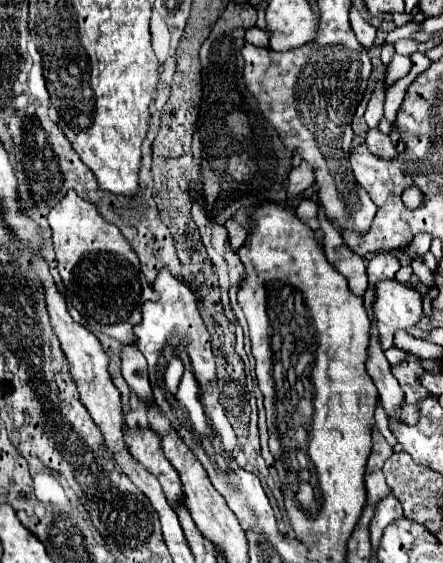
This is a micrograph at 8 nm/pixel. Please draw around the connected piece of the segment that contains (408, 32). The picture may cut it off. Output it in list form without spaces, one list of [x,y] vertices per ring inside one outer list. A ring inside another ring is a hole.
[[[409,23],[405,27],[397,27],[385,37],[385,43],[394,43],[400,39],[411,39],[417,31],[417,23]]]

